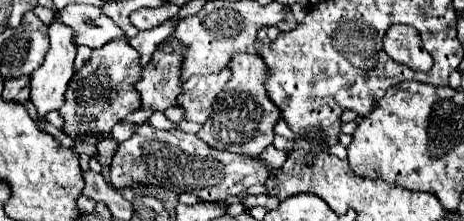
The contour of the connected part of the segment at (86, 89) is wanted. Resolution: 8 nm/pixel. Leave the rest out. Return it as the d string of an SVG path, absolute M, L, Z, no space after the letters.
M126 39L108 41L106 47L92 51L90 61L80 73L76 73L74 83L66 91L66 103L60 109L66 121L64 127L66 135L74 137L76 133L108 133L128 113L140 107L140 97L138 91L134 89L134 83L142 73L138 59L140 59L138 51L134 51Z

